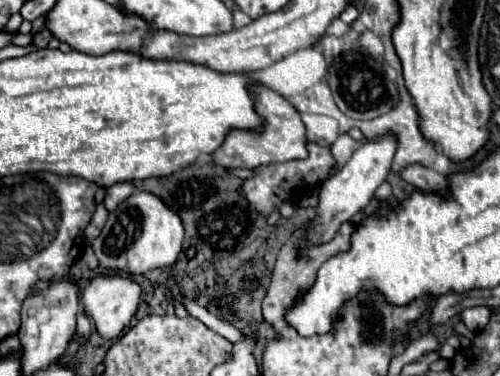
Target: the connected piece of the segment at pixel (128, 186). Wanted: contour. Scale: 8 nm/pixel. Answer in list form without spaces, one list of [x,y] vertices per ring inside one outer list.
[[[117,182],[117,184],[109,186],[107,194],[105,194],[107,210],[115,210],[115,206],[119,206],[119,202],[123,202],[125,198],[129,198],[133,194],[133,190],[135,190],[133,182]]]

